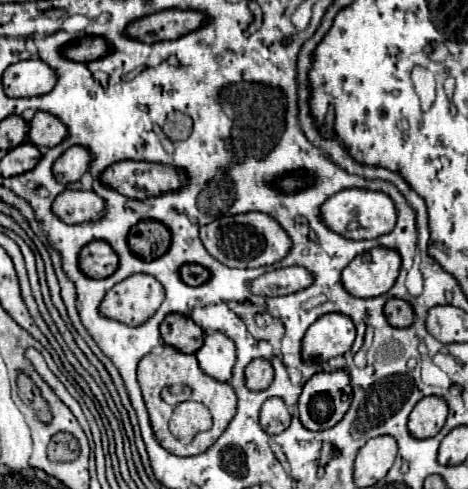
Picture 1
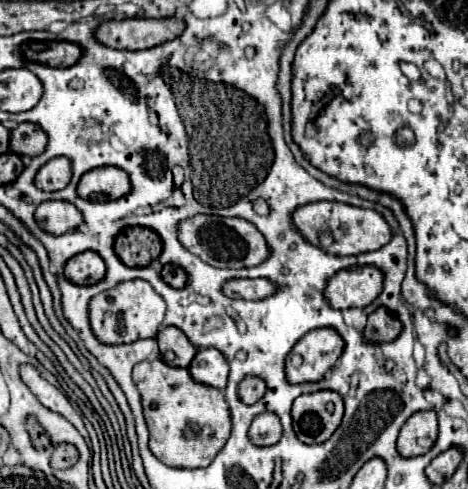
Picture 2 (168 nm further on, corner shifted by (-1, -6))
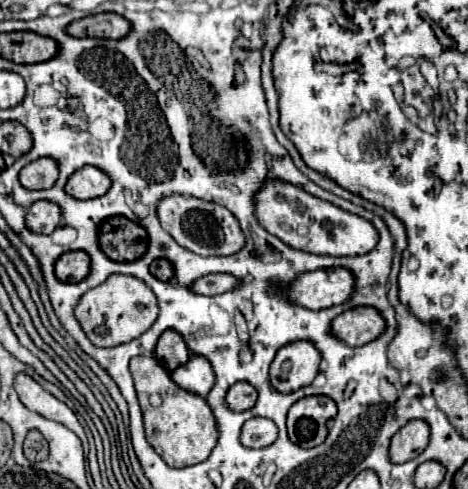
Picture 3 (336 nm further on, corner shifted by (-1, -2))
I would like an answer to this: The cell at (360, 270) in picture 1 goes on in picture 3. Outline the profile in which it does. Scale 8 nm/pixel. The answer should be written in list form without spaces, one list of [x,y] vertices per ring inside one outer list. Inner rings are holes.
[[[325,268],[301,274],[289,298],[309,310],[323,310],[347,302],[355,292],[355,276],[347,268]]]

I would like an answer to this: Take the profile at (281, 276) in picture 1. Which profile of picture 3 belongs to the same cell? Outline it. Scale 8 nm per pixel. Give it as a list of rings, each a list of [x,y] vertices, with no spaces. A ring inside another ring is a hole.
[[[207,274],[203,278],[199,278],[199,282],[195,282],[193,290],[197,294],[205,294],[205,296],[215,296],[215,294],[223,294],[233,290],[239,284],[239,278],[231,276],[231,274]]]

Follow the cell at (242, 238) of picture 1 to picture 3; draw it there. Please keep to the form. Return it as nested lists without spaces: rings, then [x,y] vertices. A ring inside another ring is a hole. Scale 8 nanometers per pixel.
[[[173,194],[159,202],[157,214],[159,214],[161,226],[175,238],[175,242],[199,256],[231,256],[245,246],[245,234],[237,218],[227,208],[215,202]]]

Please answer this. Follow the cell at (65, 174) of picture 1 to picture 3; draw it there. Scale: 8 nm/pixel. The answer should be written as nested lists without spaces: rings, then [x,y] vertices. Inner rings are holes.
[[[39,158],[27,164],[19,172],[19,180],[29,190],[45,190],[51,188],[59,178],[59,164],[53,158]]]

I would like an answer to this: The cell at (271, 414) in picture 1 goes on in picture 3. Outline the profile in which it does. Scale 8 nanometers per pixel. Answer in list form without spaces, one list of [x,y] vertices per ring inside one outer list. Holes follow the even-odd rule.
[[[251,418],[243,424],[241,444],[247,448],[265,448],[277,438],[277,426],[269,418]]]

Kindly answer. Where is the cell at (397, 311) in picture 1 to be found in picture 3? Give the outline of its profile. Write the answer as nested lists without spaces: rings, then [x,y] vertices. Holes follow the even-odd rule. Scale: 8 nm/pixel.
[[[371,306],[347,310],[333,322],[333,334],[349,346],[363,346],[379,338],[383,330],[385,330],[385,320],[379,314],[379,310]]]

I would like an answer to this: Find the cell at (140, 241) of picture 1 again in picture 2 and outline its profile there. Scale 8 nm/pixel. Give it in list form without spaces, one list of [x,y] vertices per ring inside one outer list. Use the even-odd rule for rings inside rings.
[[[131,226],[117,234],[113,248],[125,266],[149,266],[155,258],[159,258],[163,244],[153,230]]]

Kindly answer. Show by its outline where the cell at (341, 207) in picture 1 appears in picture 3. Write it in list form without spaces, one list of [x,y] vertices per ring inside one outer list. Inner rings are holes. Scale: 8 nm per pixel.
[[[267,182],[255,196],[255,202],[257,218],[265,230],[281,238],[285,244],[305,252],[327,256],[359,256],[371,252],[379,242],[379,232],[369,220],[351,214],[327,200],[311,196],[309,192],[287,182]]]

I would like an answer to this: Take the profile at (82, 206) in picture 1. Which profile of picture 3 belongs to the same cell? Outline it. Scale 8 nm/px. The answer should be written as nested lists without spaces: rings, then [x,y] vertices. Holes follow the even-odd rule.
[[[37,200],[27,212],[27,228],[37,234],[51,234],[63,224],[61,206],[49,200]]]

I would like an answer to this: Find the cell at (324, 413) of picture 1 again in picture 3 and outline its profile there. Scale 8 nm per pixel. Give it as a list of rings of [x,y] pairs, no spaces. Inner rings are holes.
[[[307,396],[297,400],[287,414],[291,442],[301,448],[313,448],[327,436],[327,420],[337,416],[337,404],[329,396]]]

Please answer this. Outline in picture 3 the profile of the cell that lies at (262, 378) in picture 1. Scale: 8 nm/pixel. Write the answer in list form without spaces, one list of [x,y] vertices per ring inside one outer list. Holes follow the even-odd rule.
[[[237,382],[227,392],[227,404],[237,412],[249,410],[255,404],[255,400],[257,400],[257,390],[249,382]]]

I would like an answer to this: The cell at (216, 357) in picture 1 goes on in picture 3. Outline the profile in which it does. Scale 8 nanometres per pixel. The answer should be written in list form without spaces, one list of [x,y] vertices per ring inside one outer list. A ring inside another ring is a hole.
[[[191,356],[183,366],[171,372],[171,378],[185,390],[195,392],[199,396],[207,396],[215,384],[213,366],[203,356]]]

